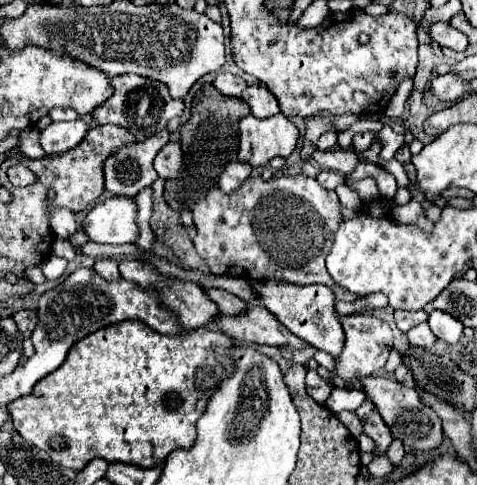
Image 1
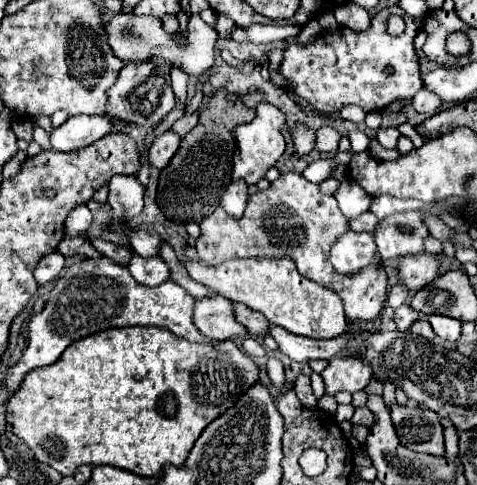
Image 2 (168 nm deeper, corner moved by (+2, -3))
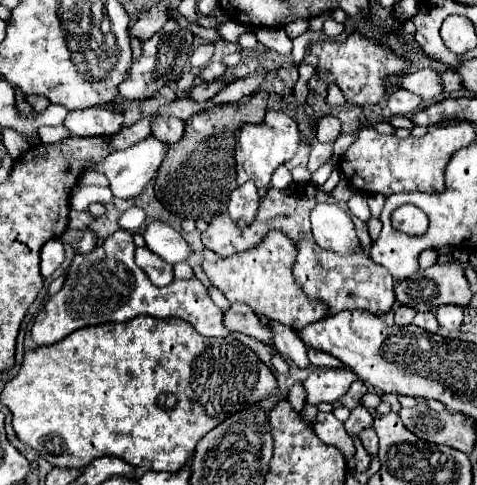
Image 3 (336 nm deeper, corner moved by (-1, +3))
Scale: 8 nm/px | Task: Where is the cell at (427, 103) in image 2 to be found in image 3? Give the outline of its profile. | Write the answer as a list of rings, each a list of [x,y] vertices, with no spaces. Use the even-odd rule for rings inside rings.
[[[396,89],[388,95],[388,109],[392,111],[392,115],[410,117],[420,107],[420,103],[422,103],[422,97],[406,89]]]

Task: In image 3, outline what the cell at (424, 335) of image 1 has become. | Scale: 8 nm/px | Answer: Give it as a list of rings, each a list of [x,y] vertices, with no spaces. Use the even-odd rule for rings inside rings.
[[[416,313],[416,317],[414,317],[412,323],[418,325],[418,327],[422,327],[422,329],[426,329],[426,331],[432,331],[432,333],[438,331],[438,321],[436,321],[434,313]]]

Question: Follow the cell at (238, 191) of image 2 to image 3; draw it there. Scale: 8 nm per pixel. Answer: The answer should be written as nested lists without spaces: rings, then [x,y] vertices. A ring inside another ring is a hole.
[[[246,181],[230,193],[228,215],[236,221],[236,225],[250,225],[256,217],[258,209],[258,191],[254,181]]]

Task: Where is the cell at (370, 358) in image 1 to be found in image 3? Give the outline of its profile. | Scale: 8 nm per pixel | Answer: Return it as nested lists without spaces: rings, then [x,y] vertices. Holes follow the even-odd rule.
[[[316,369],[304,381],[306,403],[334,403],[338,401],[350,385],[356,381],[356,373],[350,369]]]

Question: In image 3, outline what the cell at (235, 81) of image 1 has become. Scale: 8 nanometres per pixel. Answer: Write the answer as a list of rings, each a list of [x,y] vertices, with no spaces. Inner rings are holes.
[[[210,61],[210,63],[202,69],[200,77],[202,77],[204,81],[216,81],[216,79],[224,77],[224,73],[226,73],[226,65],[224,65],[222,61]]]

